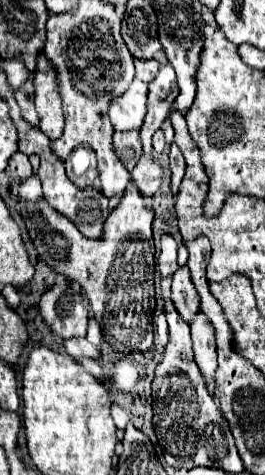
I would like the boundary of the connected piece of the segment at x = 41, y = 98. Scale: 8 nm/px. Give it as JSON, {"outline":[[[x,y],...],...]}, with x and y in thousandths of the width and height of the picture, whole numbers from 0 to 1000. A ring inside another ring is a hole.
{"outline":[[[151,112],[136,149],[128,149],[128,221],[151,242],[151,276],[189,288],[219,293],[242,276],[242,234],[226,221],[226,196],[211,175],[211,149],[174,124],[166,112]]]}

